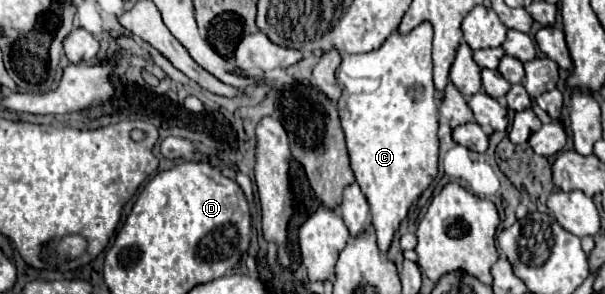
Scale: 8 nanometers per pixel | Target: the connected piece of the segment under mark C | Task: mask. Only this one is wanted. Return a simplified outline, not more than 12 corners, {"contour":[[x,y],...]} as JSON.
{"contour":[[429,23],[343,55],[337,107],[387,255],[437,175]]}

